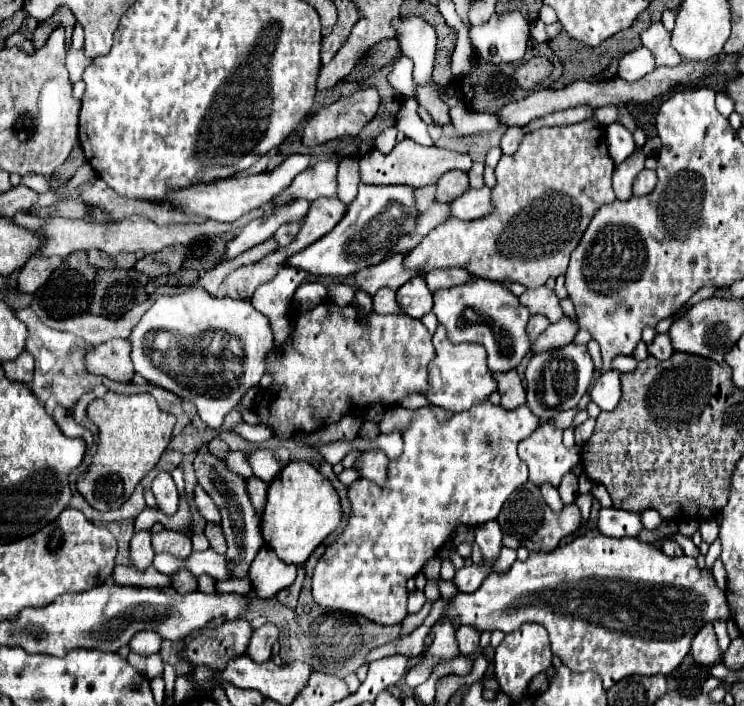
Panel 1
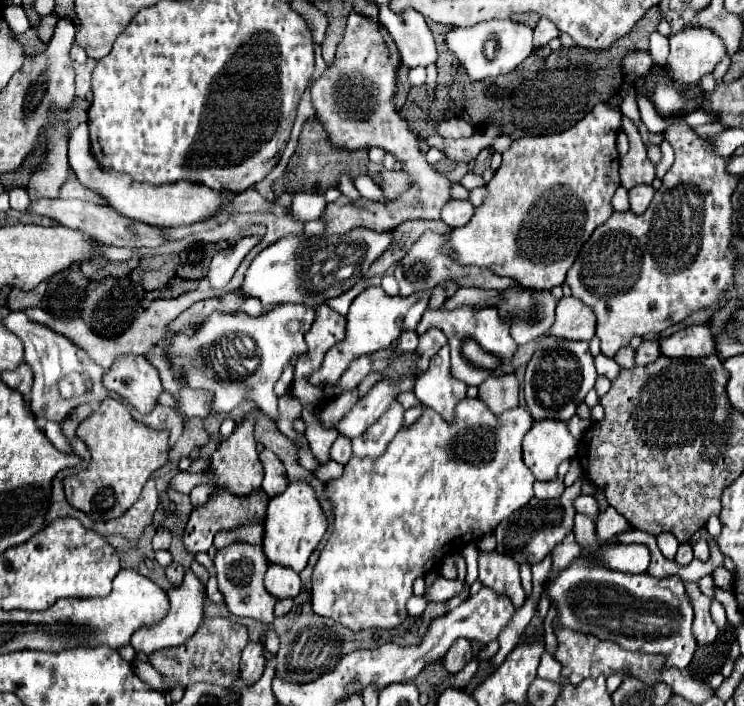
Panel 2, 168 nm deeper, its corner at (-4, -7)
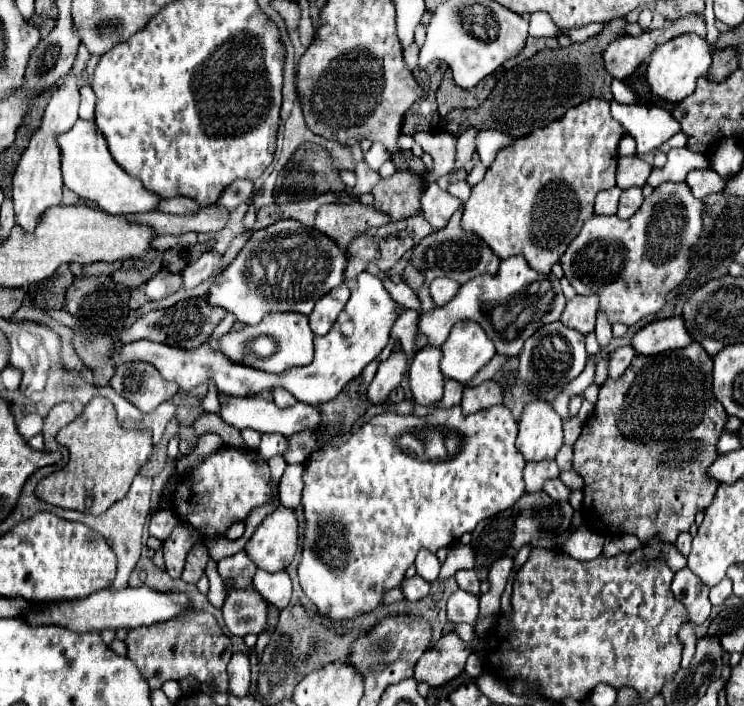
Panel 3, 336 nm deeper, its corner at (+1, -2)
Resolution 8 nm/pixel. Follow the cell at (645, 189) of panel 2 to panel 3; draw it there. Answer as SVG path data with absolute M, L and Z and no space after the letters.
M629 187L621 193L621 199L619 199L619 211L617 215L621 219L627 219L631 217L643 203L643 193L641 193L641 187Z

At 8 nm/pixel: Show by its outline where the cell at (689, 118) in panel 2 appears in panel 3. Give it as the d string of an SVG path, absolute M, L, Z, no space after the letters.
M613 79L611 91L613 91L613 99L617 103L621 103L621 105L637 105L637 103L641 103L639 95L631 87L627 87L623 81L619 81L619 79Z

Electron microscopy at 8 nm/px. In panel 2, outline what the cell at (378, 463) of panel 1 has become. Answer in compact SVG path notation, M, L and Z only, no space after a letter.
M392 402L392 406L380 416L380 420L376 420L368 432L364 432L362 436L352 440L352 450L356 456L364 458L364 456L380 456L380 452L384 452L384 448L388 446L388 442L396 436L396 432L402 428L404 422L404 408L400 402Z

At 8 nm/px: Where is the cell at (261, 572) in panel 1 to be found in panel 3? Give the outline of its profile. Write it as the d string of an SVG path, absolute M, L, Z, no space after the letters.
M257 569L255 577L253 577L253 585L255 585L255 589L261 593L261 597L267 603L273 603L279 609L289 605L289 599L291 599L291 579L289 579L287 571L269 573L269 571Z

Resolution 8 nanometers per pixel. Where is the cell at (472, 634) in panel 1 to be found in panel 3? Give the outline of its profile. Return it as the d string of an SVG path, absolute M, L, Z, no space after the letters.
M455 631L445 633L417 661L415 679L425 681L433 687L439 687L439 685L451 681L453 677L457 677L463 671L469 653L471 653L469 645L463 643L461 637Z

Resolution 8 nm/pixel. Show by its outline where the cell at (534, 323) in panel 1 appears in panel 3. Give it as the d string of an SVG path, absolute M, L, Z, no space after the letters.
M495 355L481 371L479 371L479 375L475 375L475 379L471 381L471 383L467 383L469 387L473 387L473 385L479 385L479 383L483 383L483 381L489 381L489 379L493 379L493 375L503 367L503 363L507 363L509 361L509 357L505 357L505 355Z

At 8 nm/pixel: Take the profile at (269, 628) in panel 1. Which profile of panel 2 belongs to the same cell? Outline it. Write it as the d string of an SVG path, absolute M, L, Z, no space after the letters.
M260 642L248 644L244 648L242 660L240 660L240 678L246 684L254 684L262 676L262 670L264 670L264 664L266 664L266 658L264 658L262 652L264 652L264 646Z

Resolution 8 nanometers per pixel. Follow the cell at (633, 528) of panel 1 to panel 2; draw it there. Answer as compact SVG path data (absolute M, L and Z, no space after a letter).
M580 494L580 496L574 500L574 508L576 508L576 512L586 514L586 516L592 516L594 520L598 518L598 504L596 504L594 496L584 496L584 494Z

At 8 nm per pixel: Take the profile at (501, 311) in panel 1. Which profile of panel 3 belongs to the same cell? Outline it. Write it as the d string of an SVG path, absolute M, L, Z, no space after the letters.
M459 321L441 347L441 373L459 383L469 383L497 353L483 327L475 321Z

